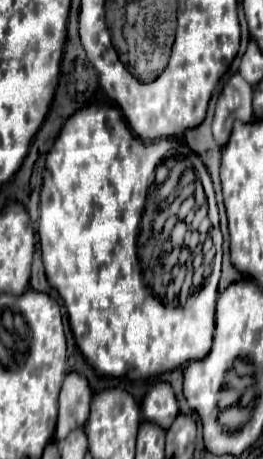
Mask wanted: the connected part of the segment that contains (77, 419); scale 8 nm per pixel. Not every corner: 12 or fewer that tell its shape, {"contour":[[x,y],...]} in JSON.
{"contour":[[65,375],[55,439],[83,427],[91,387],[85,375]]}

